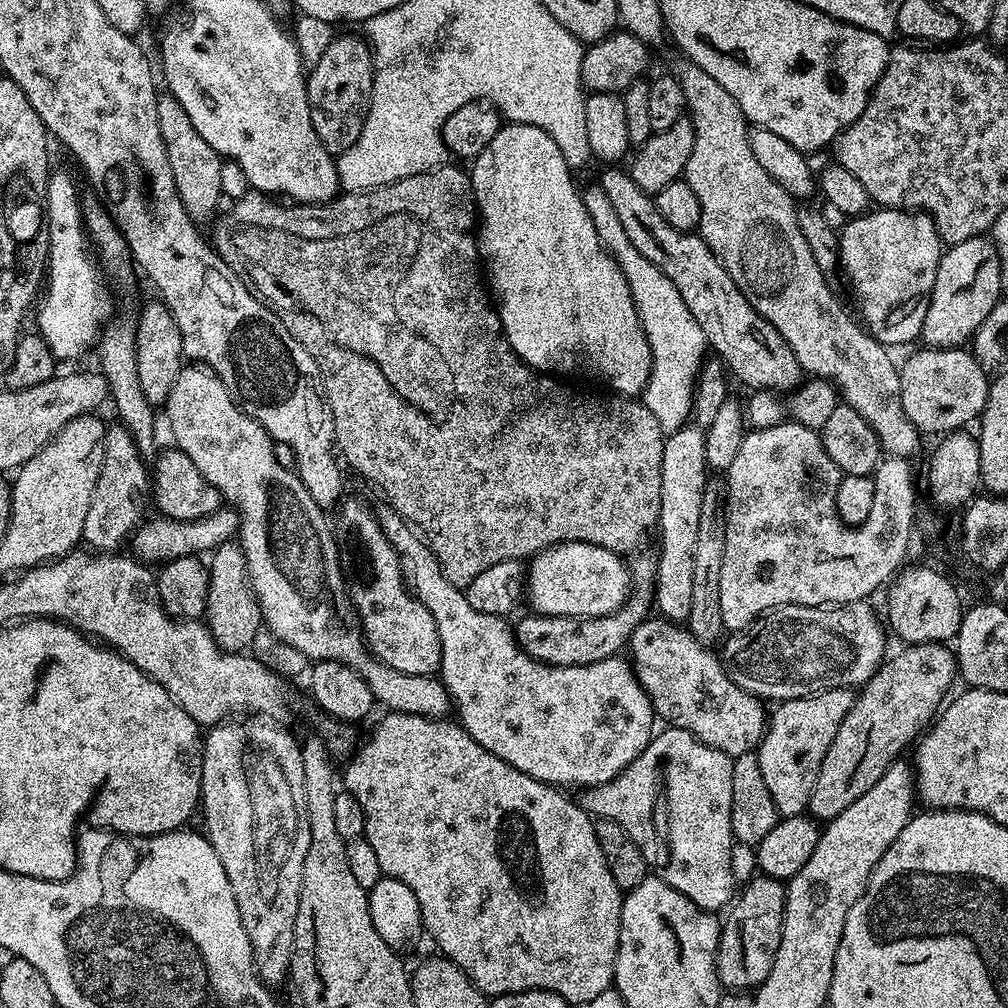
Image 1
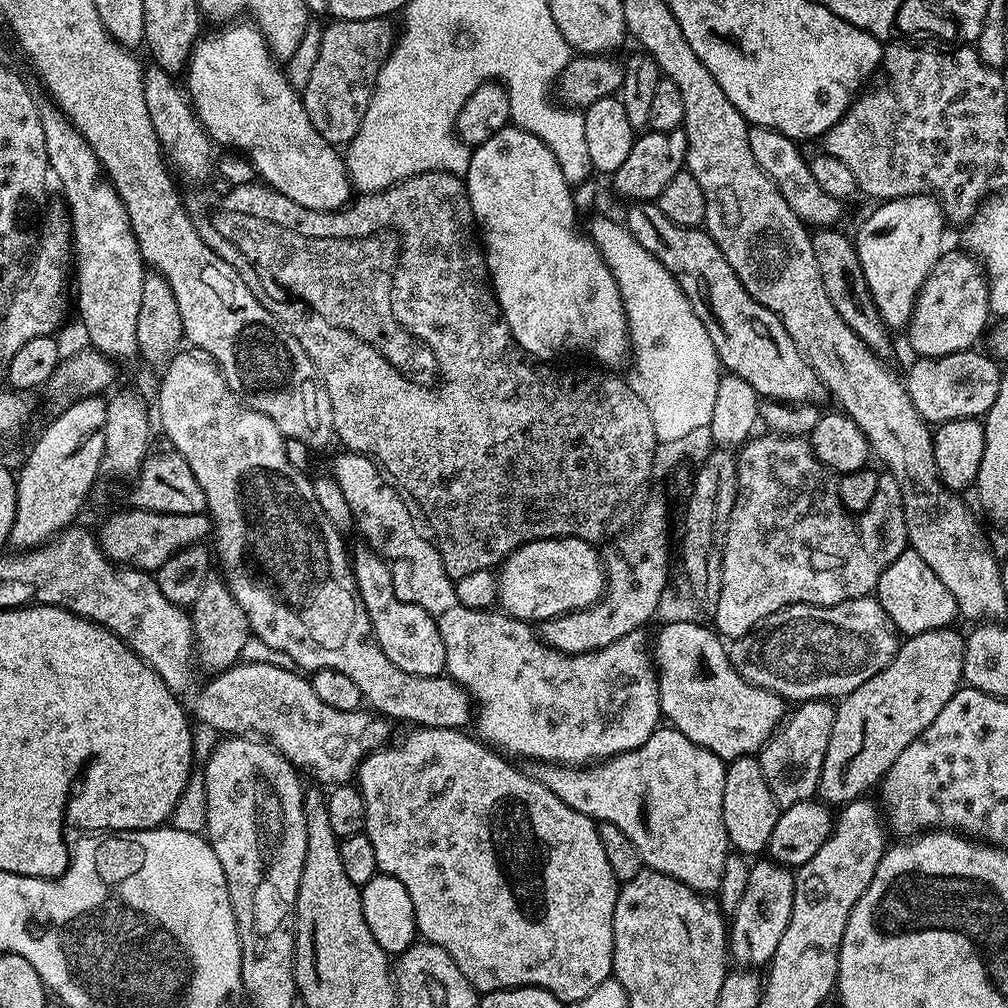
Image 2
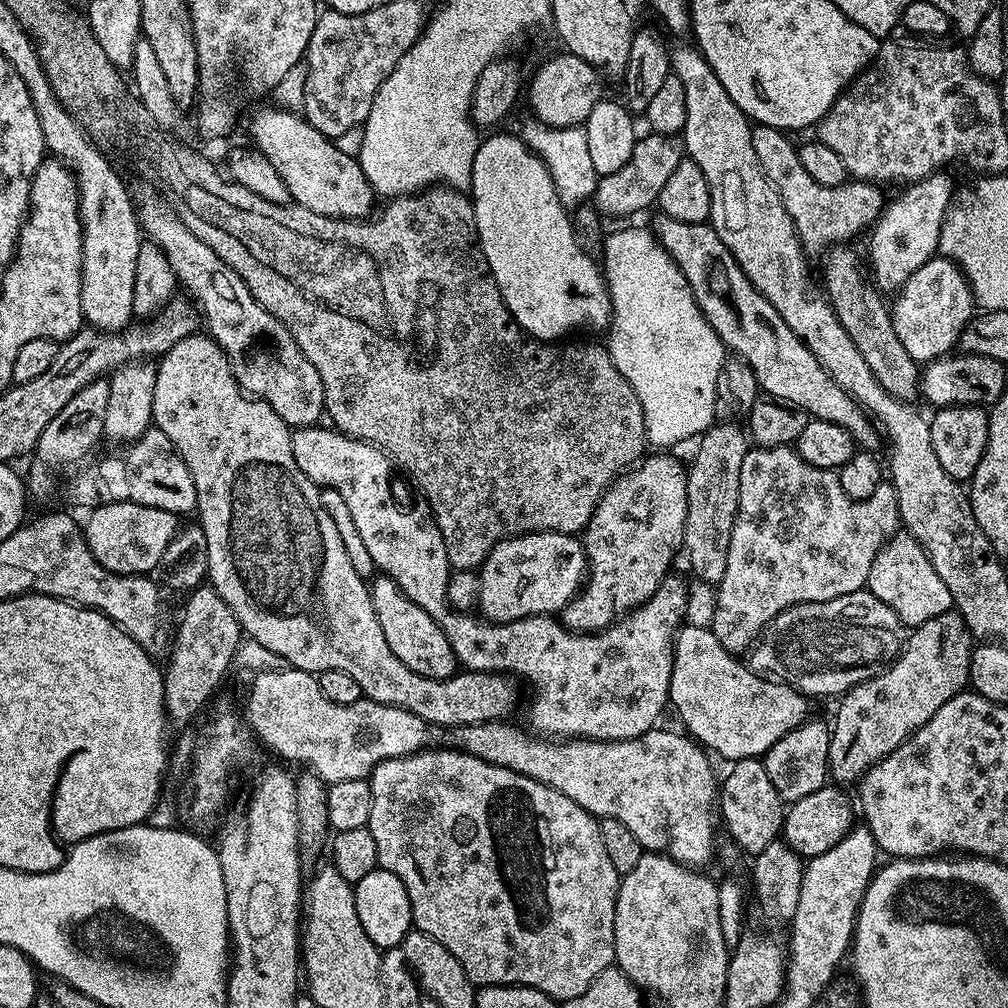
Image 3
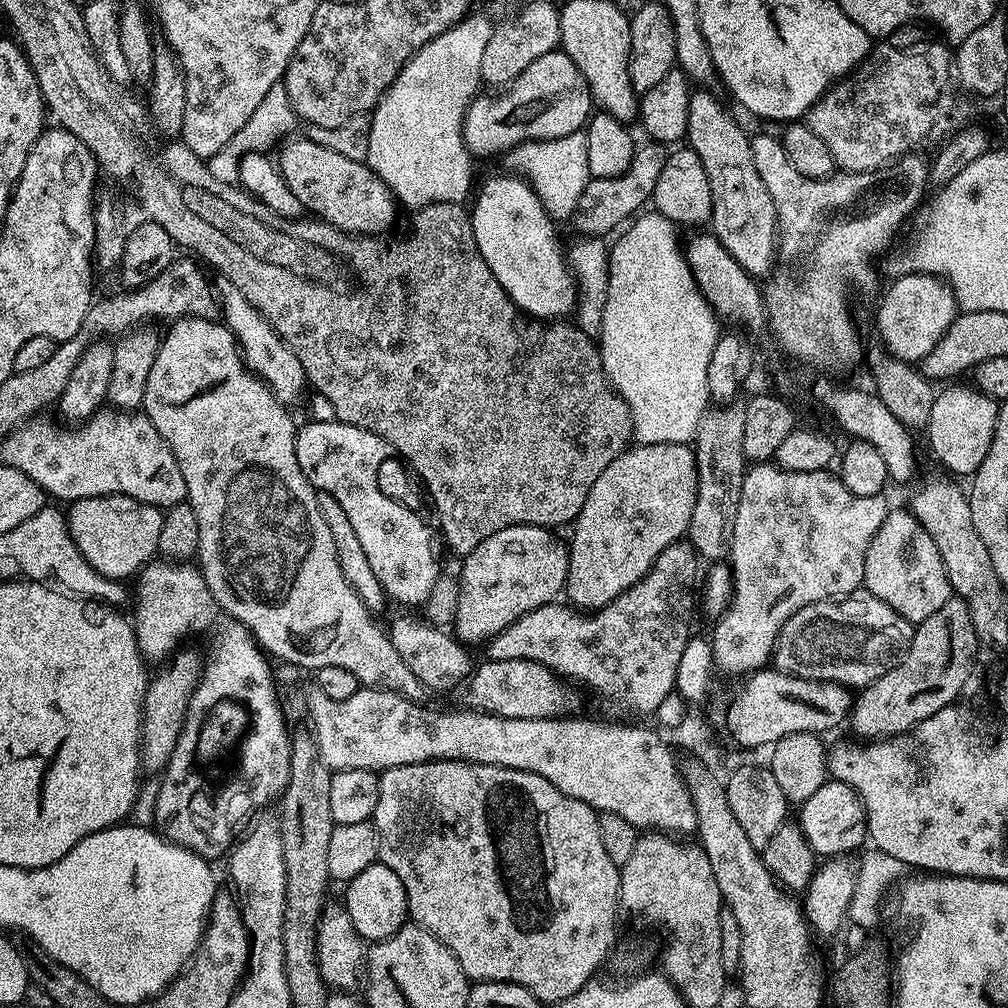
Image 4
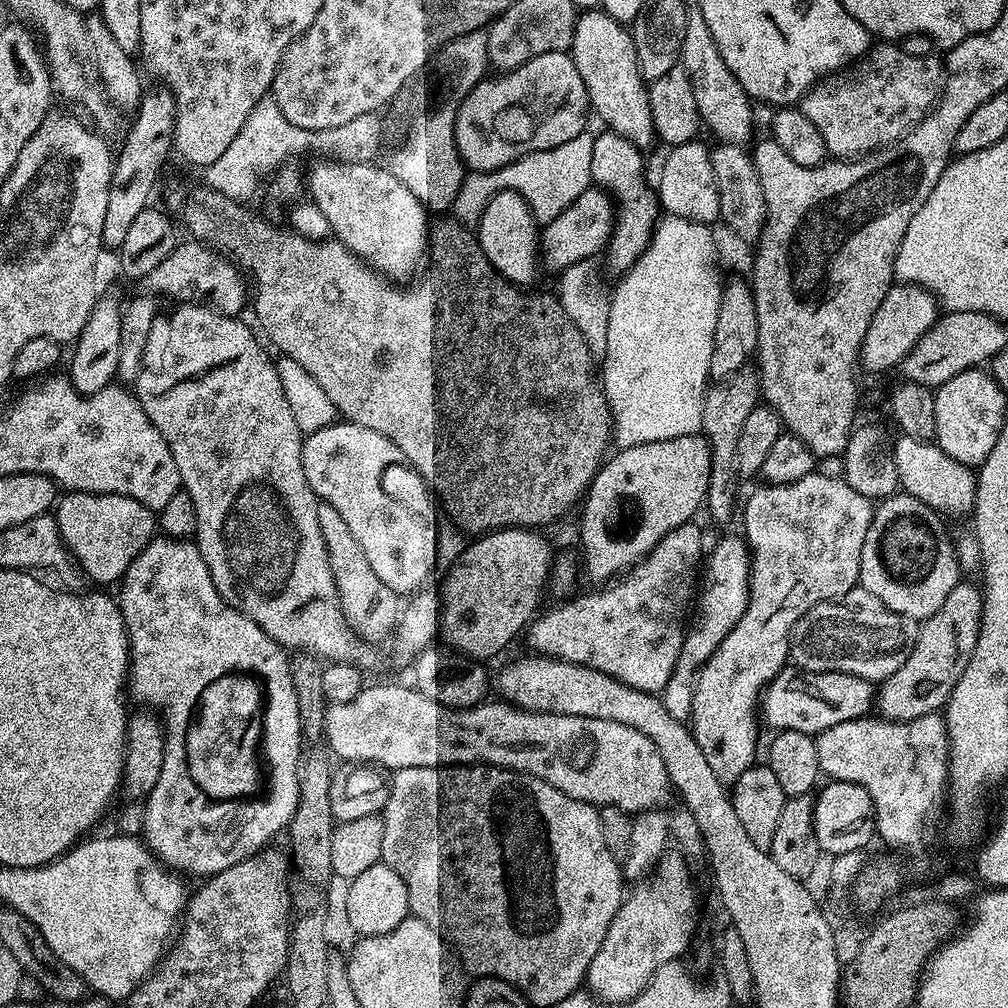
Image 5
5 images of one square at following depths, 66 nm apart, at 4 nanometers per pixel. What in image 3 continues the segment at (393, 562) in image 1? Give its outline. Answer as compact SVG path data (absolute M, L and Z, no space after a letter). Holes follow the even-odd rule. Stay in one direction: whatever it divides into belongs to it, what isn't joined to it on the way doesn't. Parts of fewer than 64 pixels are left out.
M383 574L371 581L370 591L374 614L378 614L378 626L382 626L386 643L390 645L390 650L394 650L394 654L398 654L402 663L410 666L414 674L422 674L426 678L445 680L456 675L458 665L454 650L450 650L450 642L446 642L446 634L442 634L438 622L430 618L422 606L410 602L410 598L404 596L404 591Z

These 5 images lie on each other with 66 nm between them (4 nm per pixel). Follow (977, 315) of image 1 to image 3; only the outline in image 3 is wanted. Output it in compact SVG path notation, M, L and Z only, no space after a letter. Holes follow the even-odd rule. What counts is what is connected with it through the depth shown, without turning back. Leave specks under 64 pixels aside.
M933 258L927 260L922 267L914 272L895 293L896 301L891 301L892 325L898 334L898 342L906 346L906 354L918 362L939 360L951 353L959 345L960 335L964 333L968 323L974 319L974 301L972 288L964 276L962 269L947 258Z

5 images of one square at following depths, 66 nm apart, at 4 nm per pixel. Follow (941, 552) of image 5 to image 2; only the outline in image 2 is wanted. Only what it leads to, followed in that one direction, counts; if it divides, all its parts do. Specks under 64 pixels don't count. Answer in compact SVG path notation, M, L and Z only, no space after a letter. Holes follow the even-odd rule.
M905 550L894 558L890 566L882 574L882 578L876 583L875 599L879 600L882 610L894 622L897 633L901 637L917 636L926 630L938 630L949 627L952 619L957 619L958 613L954 594L942 586L942 578L922 562L922 558L914 551Z

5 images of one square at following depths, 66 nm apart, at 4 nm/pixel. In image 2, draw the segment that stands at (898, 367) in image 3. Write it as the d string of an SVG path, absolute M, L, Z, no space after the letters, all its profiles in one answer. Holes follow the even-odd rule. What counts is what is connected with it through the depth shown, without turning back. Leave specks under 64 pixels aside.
M820 226L811 233L814 246L814 258L818 258L818 270L822 270L822 286L826 286L826 294L830 294L830 302L834 302L834 310L870 350L877 356L887 357L887 352L892 348L890 330L882 322L878 314L878 306L874 306L874 298L866 286L866 280L862 274L862 268L858 262L856 245L848 240L832 226Z

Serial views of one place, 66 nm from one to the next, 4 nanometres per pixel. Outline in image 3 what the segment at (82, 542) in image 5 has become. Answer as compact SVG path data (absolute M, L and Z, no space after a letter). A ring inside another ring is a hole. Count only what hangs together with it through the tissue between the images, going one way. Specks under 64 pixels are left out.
M116 500L113 504L103 504L91 509L87 516L88 521L85 519L82 527L86 542L90 546L90 554L94 554L94 558L98 558L98 562L102 562L102 566L106 566L106 570L123 576L142 576L155 573L155 568L157 571L161 567L161 560L166 554L170 540L174 538L177 529L182 524L181 517L177 513L170 510L158 510L154 506L142 506L129 500Z

